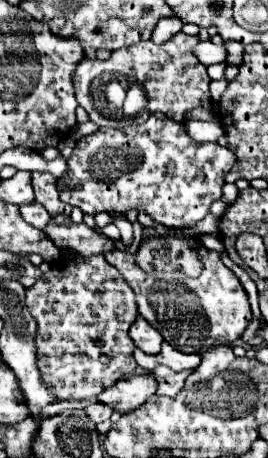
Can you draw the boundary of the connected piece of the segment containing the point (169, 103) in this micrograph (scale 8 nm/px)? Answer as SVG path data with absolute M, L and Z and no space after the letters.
M176 33L172 39L156 45L152 39L148 41L138 41L134 45L128 47L120 47L116 51L112 51L110 57L114 57L114 61L118 65L118 71L122 71L126 77L134 77L136 81L140 81L146 89L146 97L150 101L147 109L138 113L132 120L137 124L143 124L147 120L147 116L152 113L164 113L168 119L182 123L186 113L192 111L194 107L204 107L210 105L210 77L206 73L206 65L202 65L198 61L198 57L194 55L194 47L200 43L200 37L196 35L186 35L186 33Z

